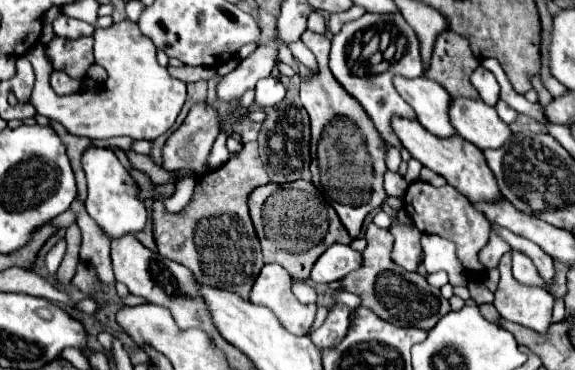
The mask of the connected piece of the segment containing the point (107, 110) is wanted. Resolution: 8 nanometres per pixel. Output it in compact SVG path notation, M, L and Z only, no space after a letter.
M123 20L121 24L113 24L109 28L95 28L93 38L95 62L105 64L109 74L101 92L77 92L69 96L55 94L49 84L49 74L53 68L43 54L43 44L35 44L27 52L27 58L35 68L35 88L29 98L31 106L35 106L37 114L63 124L65 130L73 136L99 140L113 136L131 136L133 140L155 140L165 134L183 108L185 82L171 78L167 68L157 64L153 42L145 38L141 30L137 30L135 22Z

